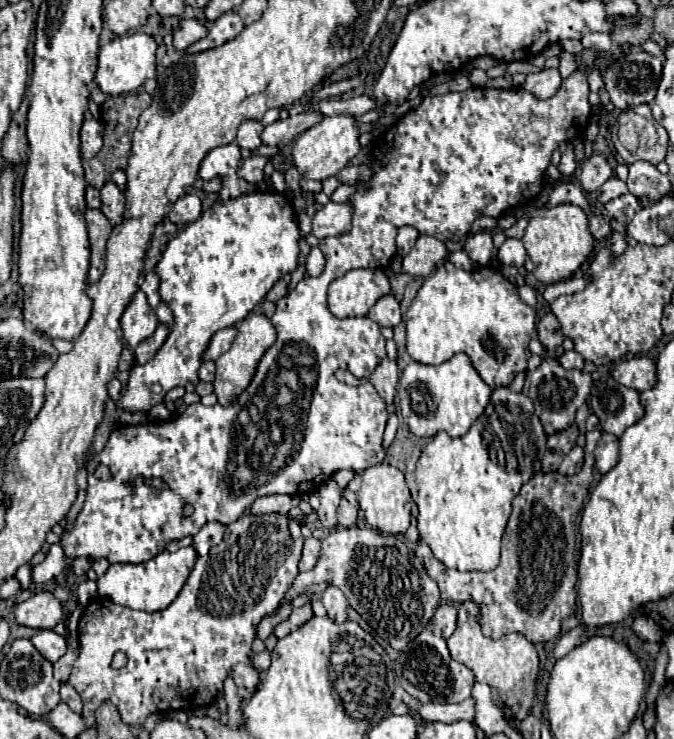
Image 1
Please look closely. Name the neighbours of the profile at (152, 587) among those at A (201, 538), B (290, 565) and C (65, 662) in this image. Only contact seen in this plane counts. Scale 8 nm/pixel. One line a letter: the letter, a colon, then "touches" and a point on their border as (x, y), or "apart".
A: touches (195, 550)
B: touches (152, 611)
C: apart

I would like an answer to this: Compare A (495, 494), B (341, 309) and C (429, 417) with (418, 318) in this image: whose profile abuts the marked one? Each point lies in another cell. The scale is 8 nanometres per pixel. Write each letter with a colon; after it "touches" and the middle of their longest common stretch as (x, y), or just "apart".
A: touches (500, 385)
B: apart
C: touches (451, 357)

